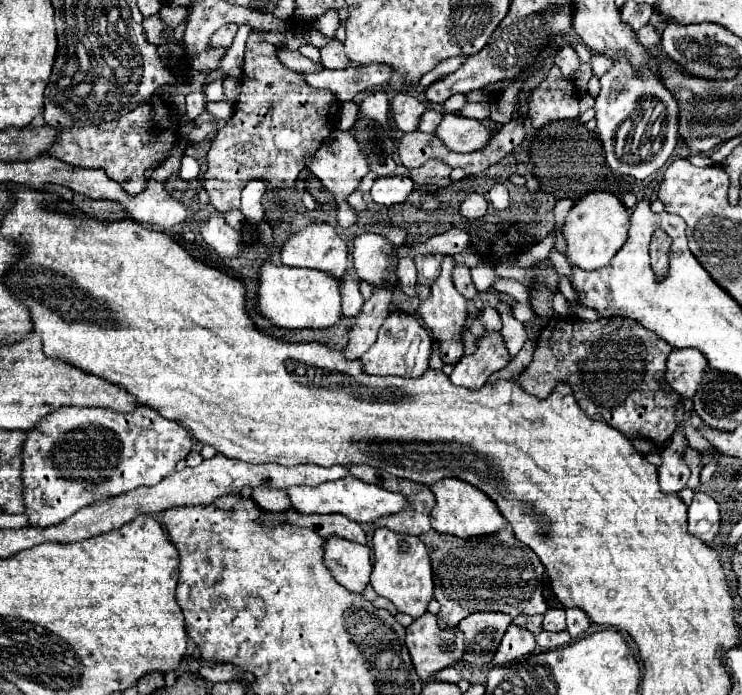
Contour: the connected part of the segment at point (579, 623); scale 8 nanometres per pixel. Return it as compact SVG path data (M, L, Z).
M567 609L567 631L573 639L579 639L591 627L589 617L579 609Z

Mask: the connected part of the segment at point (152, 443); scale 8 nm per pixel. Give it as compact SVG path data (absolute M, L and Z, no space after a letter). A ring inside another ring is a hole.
M61 407L47 415L37 429L27 431L21 471L23 499L27 505L25 513L29 515L31 525L51 527L87 505L117 497L141 485L155 485L175 471L175 465L189 455L191 445L191 435L181 423L169 421L149 407L139 407L131 413L91 407Z

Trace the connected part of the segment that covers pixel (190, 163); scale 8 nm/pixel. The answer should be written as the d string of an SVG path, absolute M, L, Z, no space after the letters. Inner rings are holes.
M183 157L183 161L181 161L181 169L179 169L179 177L183 177L185 181L193 181L193 179L197 179L199 177L199 173L201 173L201 167L199 167L199 163L195 161L195 159L191 159L191 157Z

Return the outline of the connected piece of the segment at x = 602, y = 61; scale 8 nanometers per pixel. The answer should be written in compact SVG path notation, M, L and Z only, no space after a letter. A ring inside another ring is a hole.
M593 51L593 55L591 55L591 69L593 69L593 75L597 75L597 77L601 77L601 75L605 75L609 69L611 69L611 59L607 59L607 55L595 55L595 51Z

